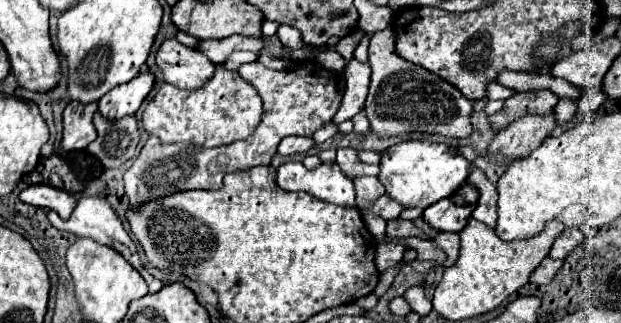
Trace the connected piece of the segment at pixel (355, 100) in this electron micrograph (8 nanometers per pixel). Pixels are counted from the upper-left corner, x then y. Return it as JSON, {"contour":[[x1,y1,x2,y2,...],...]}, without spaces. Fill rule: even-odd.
{"contour":[[352,58,344,70,344,76,346,76,346,92,342,96,340,110,334,116,336,124,352,118,364,108,364,100,368,94,368,82,370,82,370,66]]}

